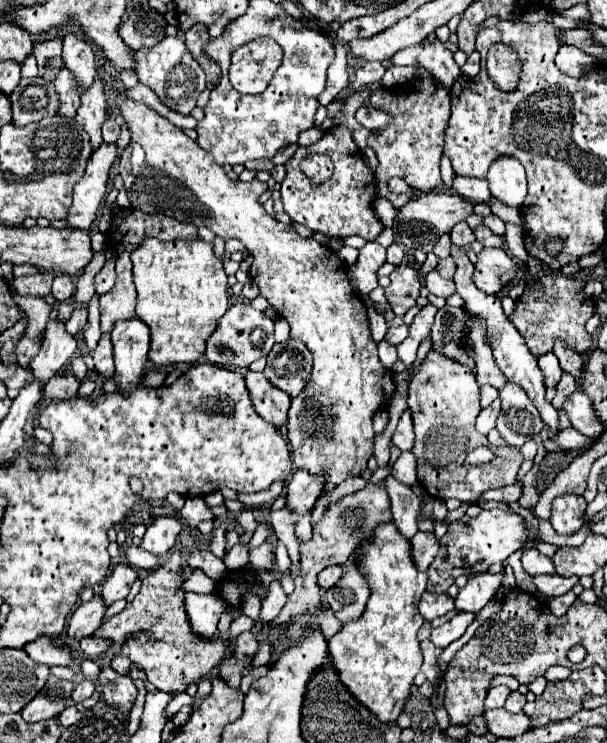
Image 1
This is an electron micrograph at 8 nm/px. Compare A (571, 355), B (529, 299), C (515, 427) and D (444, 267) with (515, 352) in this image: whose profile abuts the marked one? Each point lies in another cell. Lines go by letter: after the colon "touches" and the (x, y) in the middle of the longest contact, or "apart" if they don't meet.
A: apart
B: touches (522, 336)
C: touches (531, 400)
D: touches (455, 265)

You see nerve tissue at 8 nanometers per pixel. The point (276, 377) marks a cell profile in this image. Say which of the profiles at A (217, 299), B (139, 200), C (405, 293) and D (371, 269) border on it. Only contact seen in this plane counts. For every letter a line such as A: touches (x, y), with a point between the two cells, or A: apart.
A: apart
B: touches (312, 363)
C: apart
D: apart

